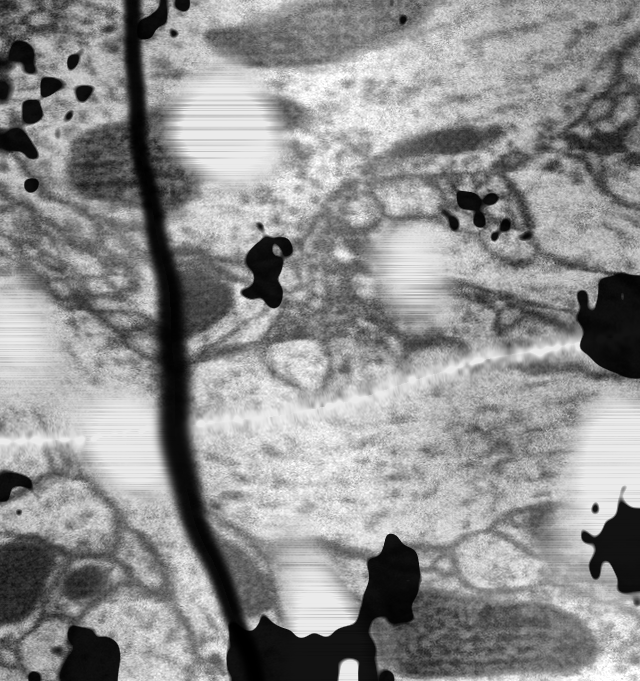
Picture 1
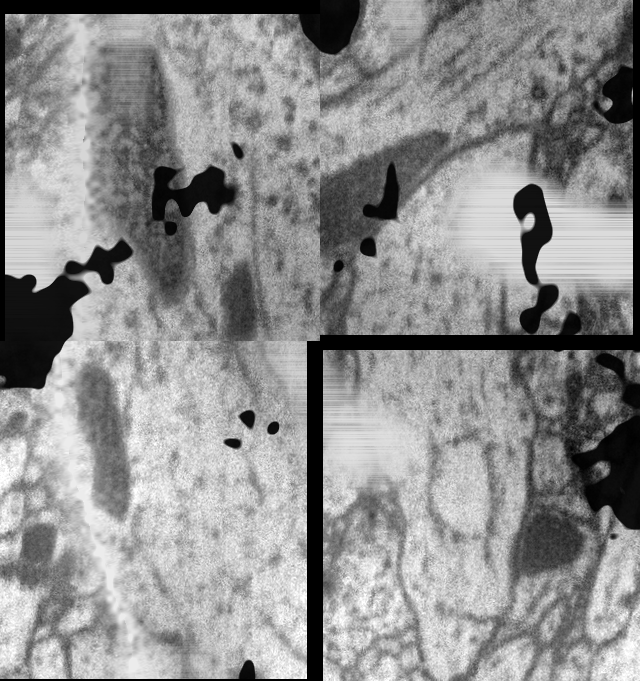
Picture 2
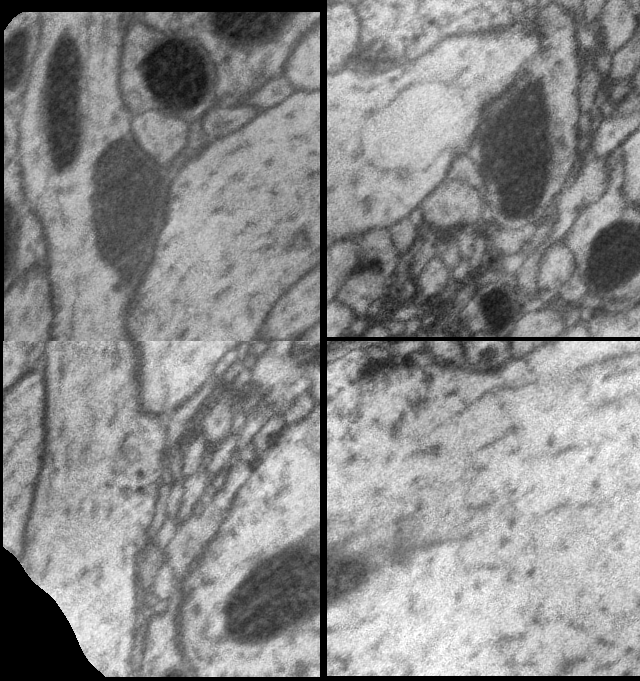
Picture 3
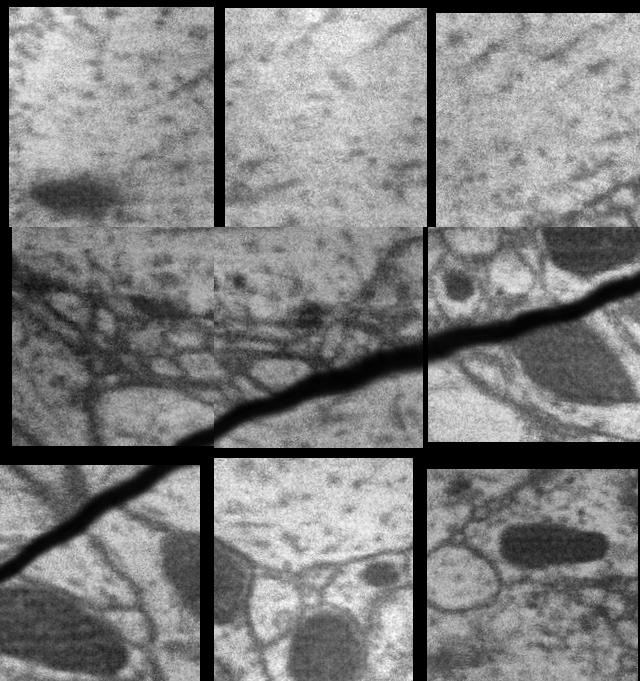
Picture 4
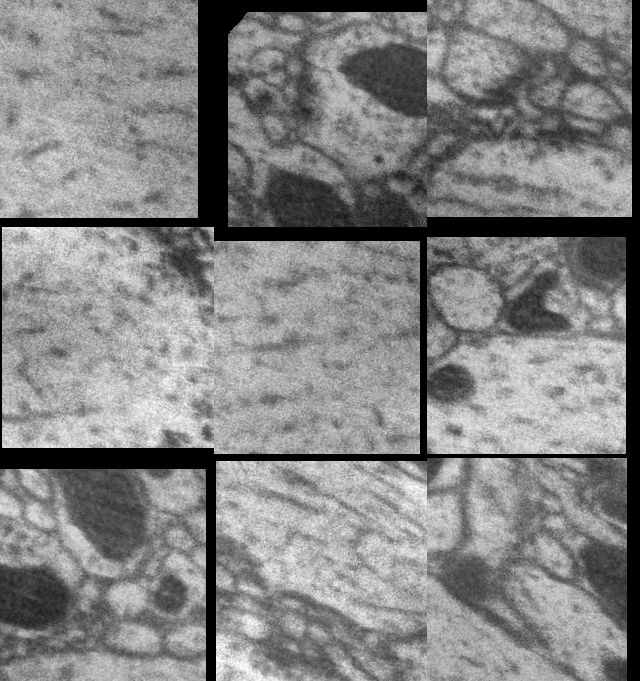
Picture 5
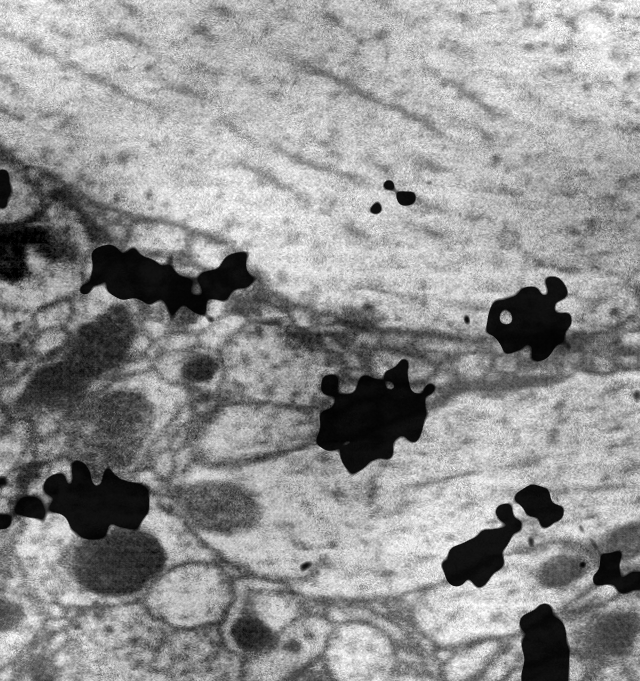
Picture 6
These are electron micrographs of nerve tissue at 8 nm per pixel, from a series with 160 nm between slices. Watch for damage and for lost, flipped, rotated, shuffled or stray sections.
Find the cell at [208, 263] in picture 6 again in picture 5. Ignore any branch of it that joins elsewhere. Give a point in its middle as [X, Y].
[186, 638]

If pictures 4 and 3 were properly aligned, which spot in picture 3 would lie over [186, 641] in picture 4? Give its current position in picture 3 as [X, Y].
[66, 166]

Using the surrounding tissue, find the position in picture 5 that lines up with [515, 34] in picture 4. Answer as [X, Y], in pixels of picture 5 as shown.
[29, 135]

